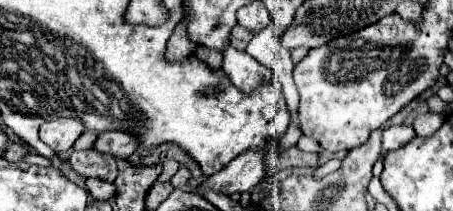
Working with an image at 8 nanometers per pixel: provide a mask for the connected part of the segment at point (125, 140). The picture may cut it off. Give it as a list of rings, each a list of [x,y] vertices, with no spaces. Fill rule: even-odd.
[[[105,132],[105,134],[97,134],[93,148],[103,154],[111,154],[115,158],[127,158],[137,148],[137,142],[133,142],[133,138],[129,138],[129,134]]]

